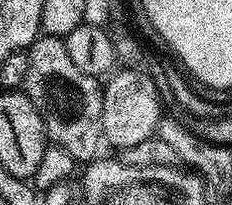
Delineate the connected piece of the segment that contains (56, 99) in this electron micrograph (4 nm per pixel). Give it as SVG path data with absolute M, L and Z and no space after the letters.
M40 35L26 54L29 72L25 74L23 89L41 115L50 144L69 151L76 163L96 160L100 156L99 145L104 144L101 127L103 85L100 78L85 75L85 71L71 62L62 37Z

